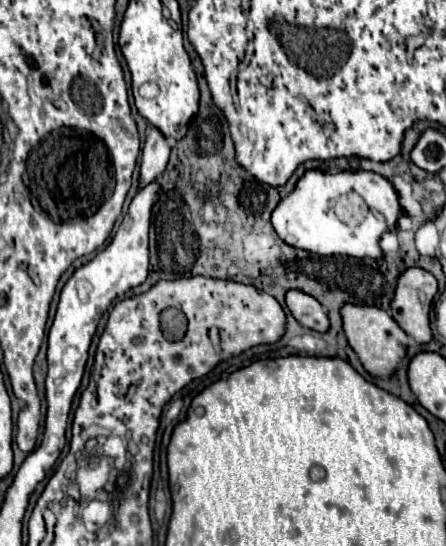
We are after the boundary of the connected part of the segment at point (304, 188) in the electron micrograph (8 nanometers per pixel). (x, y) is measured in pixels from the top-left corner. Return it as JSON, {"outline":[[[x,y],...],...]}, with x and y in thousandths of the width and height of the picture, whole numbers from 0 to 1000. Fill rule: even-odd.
{"outline":[[[691,311],[664,337],[659,352],[650,352],[619,385],[610,388],[610,414],[619,429],[655,454],[677,454],[717,469],[785,469],[785,473],[857,473],[852,436],[857,429],[888,418],[888,407],[901,396],[901,377],[888,344],[879,333],[839,315],[722,315]],[[798,352],[825,377],[821,396],[807,410],[785,414],[753,396],[758,363],[771,355]]]}

